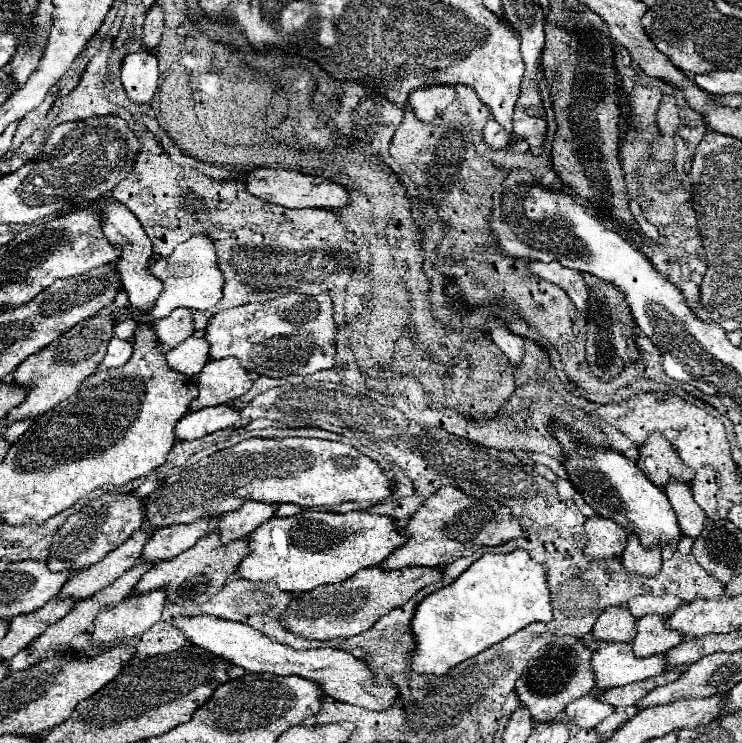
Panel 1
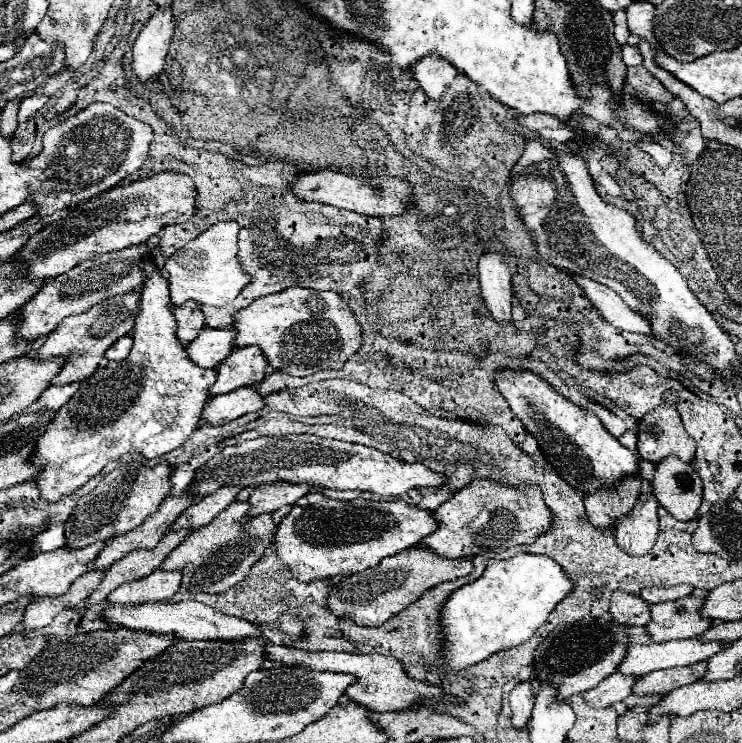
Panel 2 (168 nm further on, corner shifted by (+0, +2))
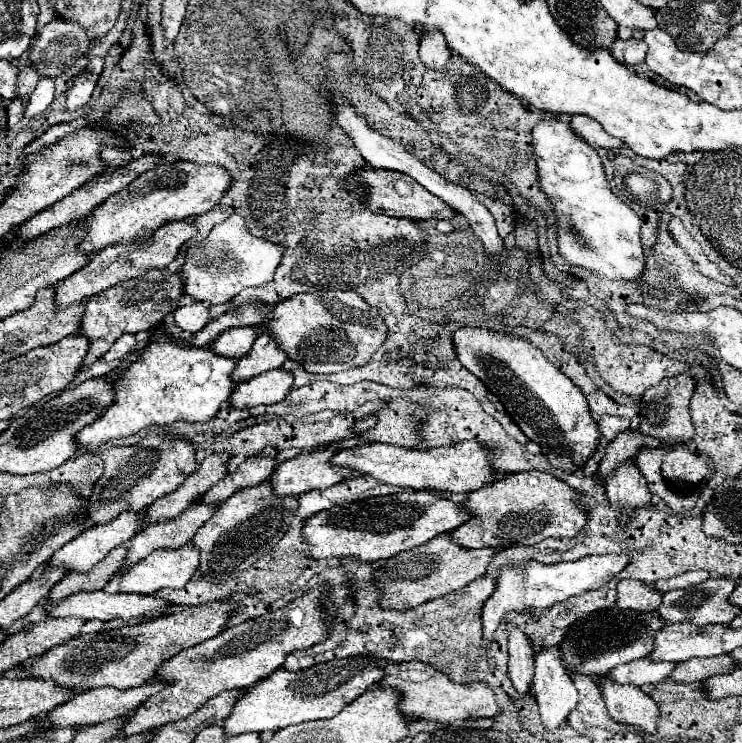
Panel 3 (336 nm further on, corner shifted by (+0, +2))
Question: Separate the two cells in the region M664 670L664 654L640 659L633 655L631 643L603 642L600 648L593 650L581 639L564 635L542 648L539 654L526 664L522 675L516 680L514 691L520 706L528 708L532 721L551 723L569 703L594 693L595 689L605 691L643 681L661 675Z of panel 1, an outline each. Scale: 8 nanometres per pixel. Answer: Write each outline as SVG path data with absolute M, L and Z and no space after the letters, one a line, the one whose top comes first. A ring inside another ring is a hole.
M564 635L542 648L539 654L526 664L522 675L516 680L514 691L520 706L528 708L532 721L551 723L569 703L594 693L595 684L590 666L592 653L593 649L581 639Z
M603 642L600 648L593 650L590 666L593 671L596 691L605 691L635 681L643 681L655 675L661 675L665 670L664 654L643 659L637 658L633 655L631 643Z

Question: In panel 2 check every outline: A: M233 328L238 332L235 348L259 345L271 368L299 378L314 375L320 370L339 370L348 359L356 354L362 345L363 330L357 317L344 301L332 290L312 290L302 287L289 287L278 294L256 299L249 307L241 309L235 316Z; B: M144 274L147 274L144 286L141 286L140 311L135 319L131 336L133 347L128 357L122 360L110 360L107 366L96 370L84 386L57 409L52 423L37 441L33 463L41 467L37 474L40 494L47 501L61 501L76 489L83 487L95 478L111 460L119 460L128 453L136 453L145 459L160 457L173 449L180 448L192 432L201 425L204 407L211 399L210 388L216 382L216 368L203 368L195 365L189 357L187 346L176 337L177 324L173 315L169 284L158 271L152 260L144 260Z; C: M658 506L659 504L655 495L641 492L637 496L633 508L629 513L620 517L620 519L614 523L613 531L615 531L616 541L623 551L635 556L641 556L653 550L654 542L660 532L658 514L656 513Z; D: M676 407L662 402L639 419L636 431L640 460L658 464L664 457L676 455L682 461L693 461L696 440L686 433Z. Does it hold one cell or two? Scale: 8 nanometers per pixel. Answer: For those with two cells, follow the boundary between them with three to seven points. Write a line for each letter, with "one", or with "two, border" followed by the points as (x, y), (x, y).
A: one
B: one
C: one
D: one

